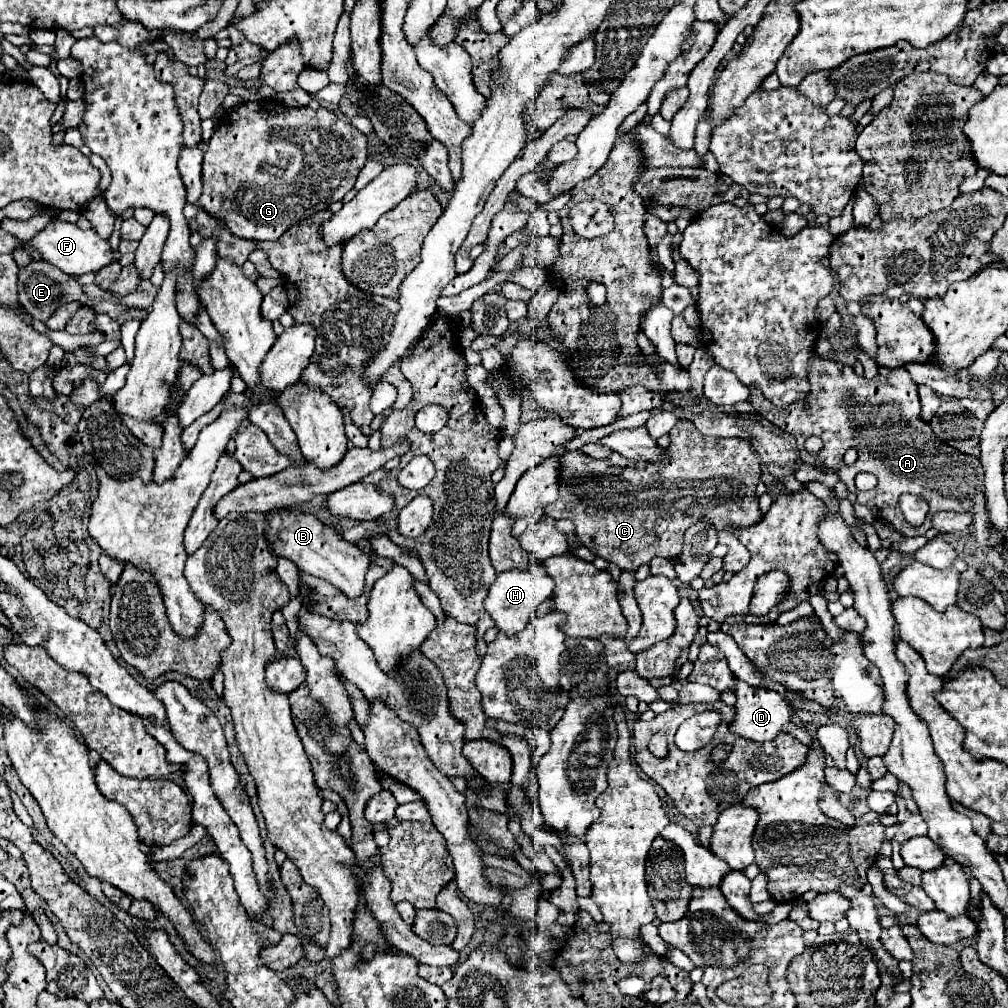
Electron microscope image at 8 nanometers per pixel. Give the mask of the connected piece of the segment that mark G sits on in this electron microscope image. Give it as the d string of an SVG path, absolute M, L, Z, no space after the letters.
M259 99L259 101L253 101L253 103L241 103L239 107L227 111L221 119L219 119L219 125L217 125L217 131L215 135L211 137L211 141L207 143L207 149L205 149L205 157L203 157L203 193L201 193L201 199L199 199L199 205L215 215L217 219L221 219L227 229L237 235L237 237L243 237L243 239L253 239L253 241L275 241L279 239L291 225L295 223L301 223L303 219L309 219L311 215L315 215L317 211L323 211L327 209L333 201L339 201L345 197L345 193L355 185L355 179L361 171L361 167L365 165L367 161L367 139L361 131L357 131L355 127L349 125L349 121L345 121L343 117L339 117L335 111L329 111L329 109L319 109L319 111L313 111L311 107L281 107L281 103L277 103L275 99Z

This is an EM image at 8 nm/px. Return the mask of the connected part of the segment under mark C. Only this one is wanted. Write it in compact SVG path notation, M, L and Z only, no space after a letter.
M679 419L677 425L671 429L671 445L667 461L659 467L647 465L645 471L629 471L617 469L607 461L593 459L581 451L567 451L561 449L561 495L555 503L545 507L545 515L553 519L571 519L575 523L577 543L591 549L595 557L603 557L609 563L615 563L621 569L635 571L641 565L647 565L653 557L673 559L683 549L683 533L701 519L715 523L719 531L719 541L729 547L727 555L723 557L723 569L737 573L749 561L749 551L739 543L739 527L751 527L759 523L761 511L759 501L755 499L755 487L761 479L761 465L751 451L747 439L739 437L705 437L689 419Z

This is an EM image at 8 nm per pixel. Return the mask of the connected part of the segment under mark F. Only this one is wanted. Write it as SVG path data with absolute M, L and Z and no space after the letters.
M59 219L49 221L37 235L33 235L29 239L29 247L33 251L37 251L45 261L53 263L67 275L75 275L75 277L89 273L89 271L99 271L101 267L113 263L111 245L105 239L101 239L93 229L83 231L75 223L67 223L67 221L59 221Z

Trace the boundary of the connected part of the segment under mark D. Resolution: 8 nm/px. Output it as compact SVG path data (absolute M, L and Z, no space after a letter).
M735 677L735 697L737 697L737 703L735 703L737 713L735 713L735 719L731 723L731 731L745 737L745 739L757 741L757 743L773 741L783 731L785 725L793 723L793 715L799 711L795 701L785 699L775 691L751 687L745 681L741 681L739 677Z

